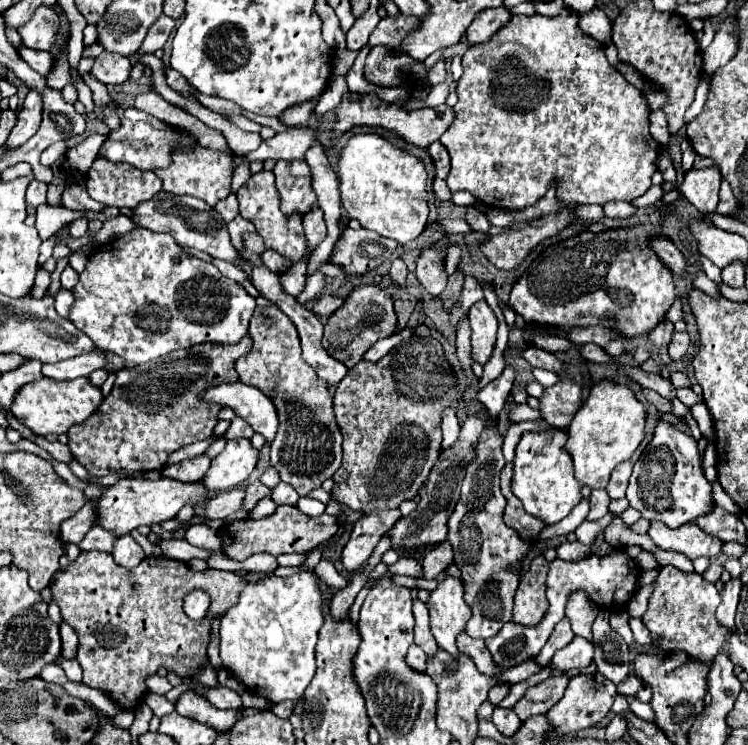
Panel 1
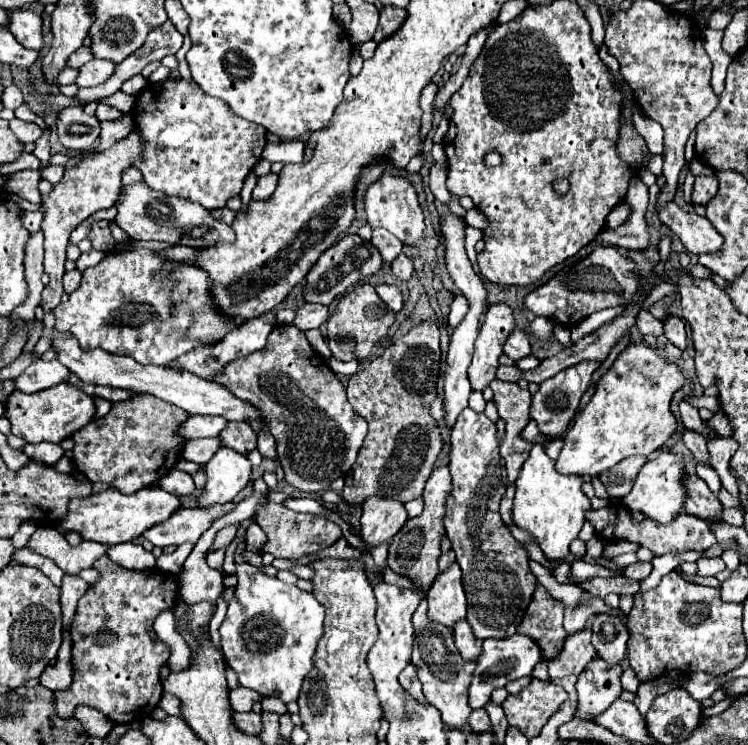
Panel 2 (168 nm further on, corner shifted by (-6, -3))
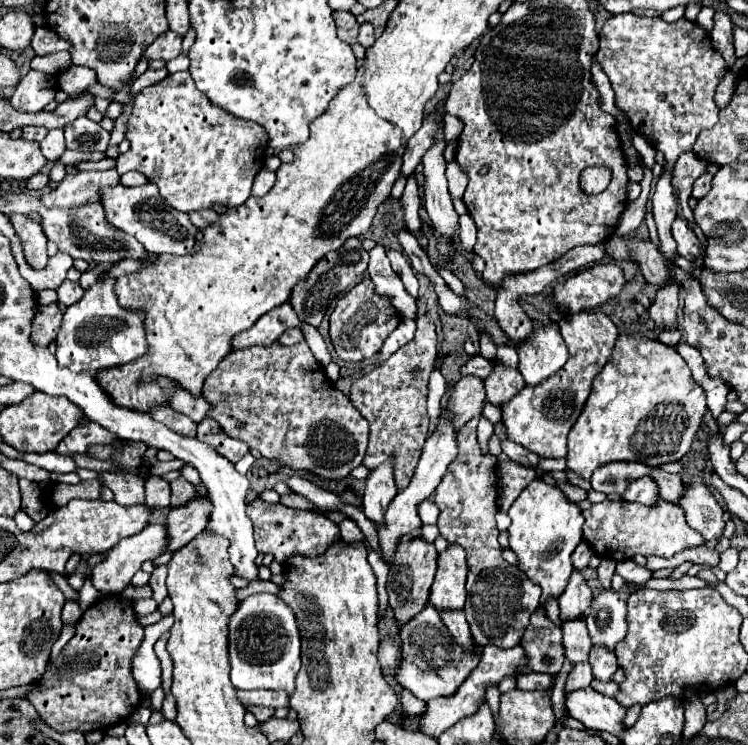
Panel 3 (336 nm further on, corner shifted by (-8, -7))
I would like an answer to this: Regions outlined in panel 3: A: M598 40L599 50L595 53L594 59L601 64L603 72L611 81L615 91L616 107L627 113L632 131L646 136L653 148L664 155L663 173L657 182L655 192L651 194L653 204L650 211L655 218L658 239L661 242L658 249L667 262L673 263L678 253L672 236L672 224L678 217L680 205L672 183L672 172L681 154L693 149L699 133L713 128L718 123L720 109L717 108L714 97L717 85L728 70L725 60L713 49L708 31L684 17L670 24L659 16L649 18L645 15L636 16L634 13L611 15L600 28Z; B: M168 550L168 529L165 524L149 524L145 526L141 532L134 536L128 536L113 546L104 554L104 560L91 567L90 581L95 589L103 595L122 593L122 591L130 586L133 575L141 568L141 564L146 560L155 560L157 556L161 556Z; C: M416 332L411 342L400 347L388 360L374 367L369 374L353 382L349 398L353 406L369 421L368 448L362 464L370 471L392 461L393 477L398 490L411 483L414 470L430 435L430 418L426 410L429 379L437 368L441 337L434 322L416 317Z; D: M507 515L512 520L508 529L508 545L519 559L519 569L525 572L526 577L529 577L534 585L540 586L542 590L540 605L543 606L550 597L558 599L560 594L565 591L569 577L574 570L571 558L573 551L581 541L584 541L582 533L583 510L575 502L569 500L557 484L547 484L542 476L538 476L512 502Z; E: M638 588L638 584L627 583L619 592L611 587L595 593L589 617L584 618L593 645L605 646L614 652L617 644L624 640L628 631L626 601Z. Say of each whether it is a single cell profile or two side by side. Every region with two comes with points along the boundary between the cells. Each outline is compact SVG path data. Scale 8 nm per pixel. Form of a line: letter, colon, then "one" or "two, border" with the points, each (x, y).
A: one
B: one
C: one
D: one
E: one

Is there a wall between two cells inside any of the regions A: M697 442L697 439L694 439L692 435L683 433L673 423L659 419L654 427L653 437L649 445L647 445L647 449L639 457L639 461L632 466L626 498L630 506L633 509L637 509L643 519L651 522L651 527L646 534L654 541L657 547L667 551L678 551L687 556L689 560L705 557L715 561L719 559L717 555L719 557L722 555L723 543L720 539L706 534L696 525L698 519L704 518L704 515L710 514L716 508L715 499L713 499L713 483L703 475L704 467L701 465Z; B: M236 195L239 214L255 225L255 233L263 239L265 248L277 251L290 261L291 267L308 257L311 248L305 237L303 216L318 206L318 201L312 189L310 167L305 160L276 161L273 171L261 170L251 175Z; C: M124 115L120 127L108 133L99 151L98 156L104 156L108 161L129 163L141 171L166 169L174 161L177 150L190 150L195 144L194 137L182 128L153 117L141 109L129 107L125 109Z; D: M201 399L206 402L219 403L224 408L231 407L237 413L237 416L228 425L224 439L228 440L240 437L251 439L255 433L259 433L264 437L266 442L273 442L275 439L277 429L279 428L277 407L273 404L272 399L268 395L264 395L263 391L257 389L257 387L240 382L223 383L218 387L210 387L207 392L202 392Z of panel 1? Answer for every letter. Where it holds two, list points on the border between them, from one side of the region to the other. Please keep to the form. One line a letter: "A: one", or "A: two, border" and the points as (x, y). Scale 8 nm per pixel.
A: two, border (651, 522), (653, 520), (661, 521), (669, 527), (678, 527), (687, 522), (695, 523)
B: two, border (273, 171), (276, 191), (280, 197), (280, 208), (285, 213), (299, 212), (303, 214)
C: one
D: two, border (237, 416), (240, 416), (255, 432)

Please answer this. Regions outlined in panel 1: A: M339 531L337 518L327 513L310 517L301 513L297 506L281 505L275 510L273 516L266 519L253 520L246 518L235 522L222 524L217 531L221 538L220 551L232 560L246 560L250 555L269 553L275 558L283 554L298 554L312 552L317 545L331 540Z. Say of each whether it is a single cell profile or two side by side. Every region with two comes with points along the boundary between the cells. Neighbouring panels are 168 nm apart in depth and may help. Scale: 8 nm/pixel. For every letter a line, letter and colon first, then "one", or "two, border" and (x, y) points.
A: one

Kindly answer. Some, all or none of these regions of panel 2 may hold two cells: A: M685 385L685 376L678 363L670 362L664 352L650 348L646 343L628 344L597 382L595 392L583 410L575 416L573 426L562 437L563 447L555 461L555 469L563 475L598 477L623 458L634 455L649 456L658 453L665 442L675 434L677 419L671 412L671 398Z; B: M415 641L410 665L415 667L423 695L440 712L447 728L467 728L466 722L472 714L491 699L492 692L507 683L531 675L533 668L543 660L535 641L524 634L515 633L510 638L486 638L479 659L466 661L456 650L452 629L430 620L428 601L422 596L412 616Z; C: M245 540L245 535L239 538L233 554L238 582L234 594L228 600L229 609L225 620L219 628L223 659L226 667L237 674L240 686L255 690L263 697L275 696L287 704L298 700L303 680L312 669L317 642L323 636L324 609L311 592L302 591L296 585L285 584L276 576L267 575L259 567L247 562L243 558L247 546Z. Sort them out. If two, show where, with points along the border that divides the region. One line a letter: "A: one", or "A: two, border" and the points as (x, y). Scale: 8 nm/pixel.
A: one
B: two, border (476, 661), (470, 684), (467, 687), (467, 704), (472, 709)
C: one

